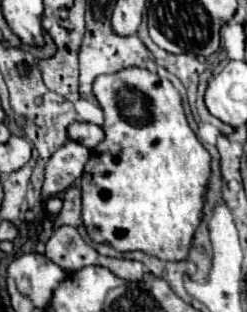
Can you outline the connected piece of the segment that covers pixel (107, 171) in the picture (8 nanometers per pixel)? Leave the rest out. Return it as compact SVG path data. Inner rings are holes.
M123 68L115 74L97 76L93 94L105 112L105 140L93 148L93 156L81 176L83 224L89 238L95 244L111 244L119 252L141 250L159 260L183 260L201 220L203 194L211 174L211 156L189 128L177 88L167 78L159 78L145 68Z

